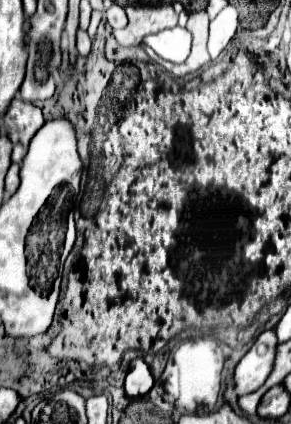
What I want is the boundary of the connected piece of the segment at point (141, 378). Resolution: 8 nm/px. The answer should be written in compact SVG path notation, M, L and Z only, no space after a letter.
M134 359L130 365L130 371L126 375L126 395L128 397L140 397L146 395L154 385L154 377L150 367L144 359Z

